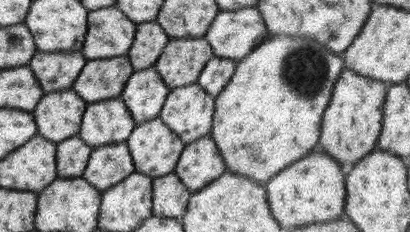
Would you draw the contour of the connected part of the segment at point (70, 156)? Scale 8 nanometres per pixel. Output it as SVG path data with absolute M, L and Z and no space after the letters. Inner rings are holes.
M79 135L58 143L58 176L67 179L82 177L93 149Z

